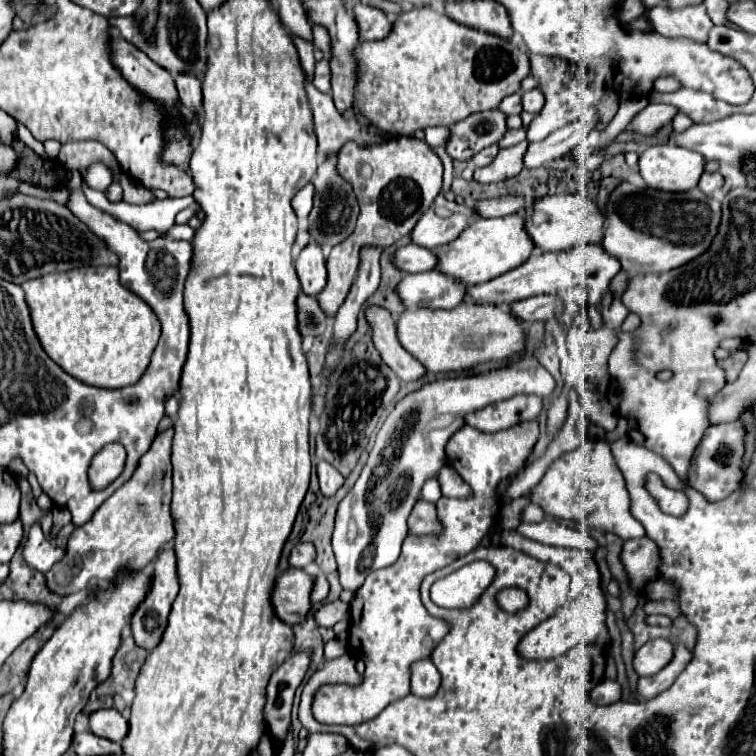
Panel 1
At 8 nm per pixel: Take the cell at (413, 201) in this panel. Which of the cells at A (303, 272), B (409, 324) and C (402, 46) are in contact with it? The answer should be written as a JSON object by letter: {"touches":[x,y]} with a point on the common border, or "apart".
{"A":{"touches":[326,276]},"B":"apart","C":{"touches":[399,135]}}

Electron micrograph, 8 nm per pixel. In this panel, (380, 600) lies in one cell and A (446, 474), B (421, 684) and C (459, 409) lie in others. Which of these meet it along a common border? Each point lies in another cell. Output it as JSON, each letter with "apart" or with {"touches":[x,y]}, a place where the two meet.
{"A":{"touches":[462,479]},"B":{"touches":[410,672]},"C":{"touches":[482,408]}}

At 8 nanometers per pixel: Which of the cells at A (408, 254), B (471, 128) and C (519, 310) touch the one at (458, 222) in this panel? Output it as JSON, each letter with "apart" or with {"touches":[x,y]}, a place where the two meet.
{"A":{"touches":[421,246]},"B":"apart","C":"apart"}

